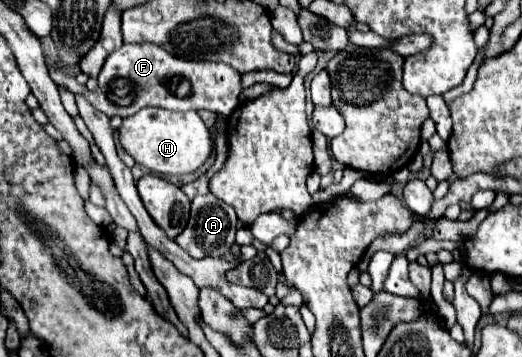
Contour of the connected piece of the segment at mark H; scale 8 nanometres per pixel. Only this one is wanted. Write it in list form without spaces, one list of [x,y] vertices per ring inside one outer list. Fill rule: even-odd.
[[[145,108],[135,116],[125,118],[119,128],[121,146],[135,158],[137,164],[149,168],[155,174],[189,174],[205,164],[211,156],[211,132],[195,110],[171,112],[161,108]]]

